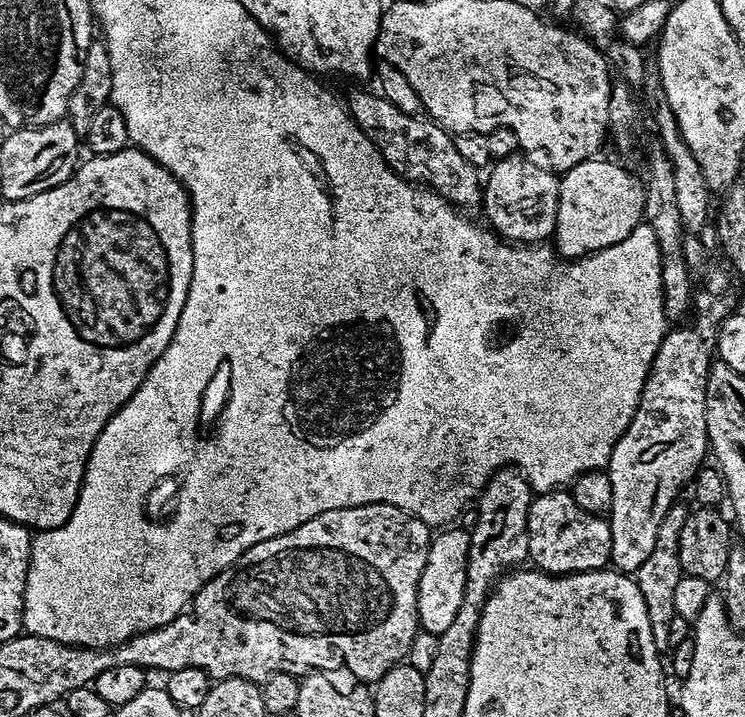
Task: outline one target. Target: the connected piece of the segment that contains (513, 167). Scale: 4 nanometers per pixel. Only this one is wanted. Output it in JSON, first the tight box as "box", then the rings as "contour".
{"box":[482,154,561,244],"contour":[[[520,154],[507,156],[491,166],[482,184],[482,209],[488,215],[491,231],[514,244],[547,241],[555,233],[558,222],[561,177]]]}

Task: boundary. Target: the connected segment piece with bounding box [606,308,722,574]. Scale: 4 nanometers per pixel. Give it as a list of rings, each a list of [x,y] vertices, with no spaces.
[[[712,308],[709,312],[700,312],[689,328],[676,326],[664,333],[662,346],[652,363],[650,374],[644,383],[640,395],[640,405],[636,407],[630,426],[618,438],[608,460],[607,474],[610,486],[614,490],[612,510],[607,517],[612,531],[611,567],[625,574],[635,574],[638,566],[650,558],[654,542],[658,542],[658,526],[666,518],[666,510],[681,499],[680,491],[693,479],[696,472],[705,463],[704,455],[710,452],[708,431],[706,430],[706,378],[716,351],[716,329],[722,319],[722,312]]]

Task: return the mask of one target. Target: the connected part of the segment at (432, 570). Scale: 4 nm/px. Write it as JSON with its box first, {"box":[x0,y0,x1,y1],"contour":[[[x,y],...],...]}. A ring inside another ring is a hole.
{"box":[416,527,472,636],"contour":[[[456,527],[443,529],[433,537],[427,566],[423,568],[422,578],[419,579],[416,595],[417,621],[421,629],[430,632],[432,636],[444,633],[454,622],[465,593],[466,562],[469,560],[472,535],[469,529]]]}

